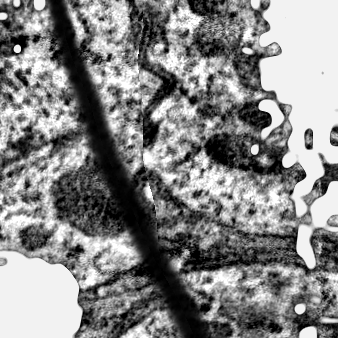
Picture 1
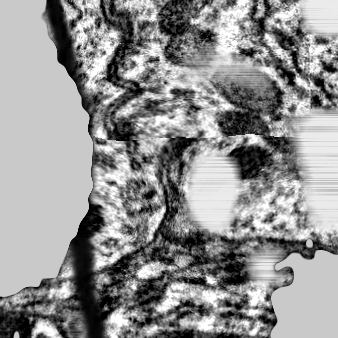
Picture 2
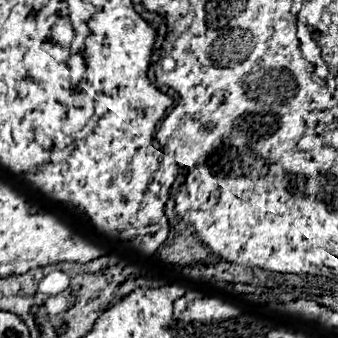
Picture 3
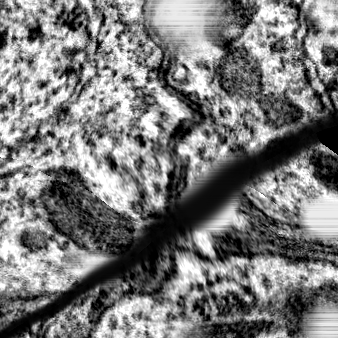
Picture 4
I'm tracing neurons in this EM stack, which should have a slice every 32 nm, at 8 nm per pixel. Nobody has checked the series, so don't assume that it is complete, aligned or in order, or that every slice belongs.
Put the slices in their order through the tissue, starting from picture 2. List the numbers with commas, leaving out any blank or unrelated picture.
2, 3, 1, 4

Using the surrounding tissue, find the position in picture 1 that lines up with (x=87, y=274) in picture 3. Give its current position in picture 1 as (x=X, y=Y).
(x=91, y=301)

